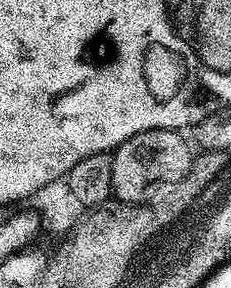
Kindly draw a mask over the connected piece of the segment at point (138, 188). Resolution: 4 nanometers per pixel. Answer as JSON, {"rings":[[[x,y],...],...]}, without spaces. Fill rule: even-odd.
{"rings":[[[148,129],[115,147],[112,154],[113,195],[126,200],[142,200],[148,194],[163,188],[168,182],[184,176],[192,164],[194,150],[189,139],[181,131],[172,129]]]}

